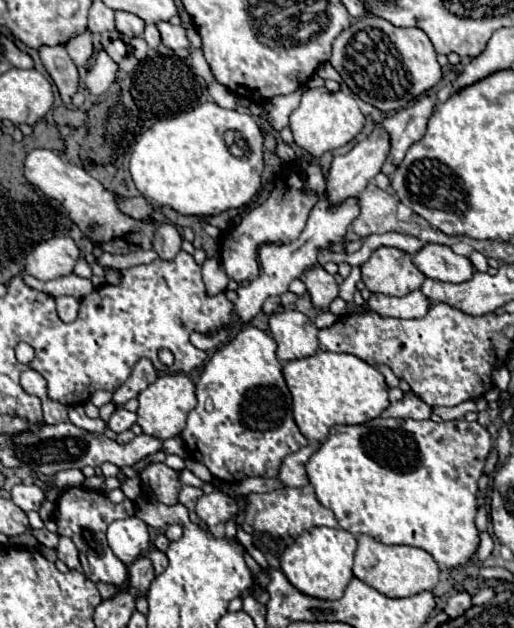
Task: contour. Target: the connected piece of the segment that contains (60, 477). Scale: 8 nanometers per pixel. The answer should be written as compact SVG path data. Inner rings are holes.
M67 469L67 471L59 471L57 475L55 475L55 485L61 489L61 491L65 491L65 489L69 489L69 487L79 487L81 483L83 483L83 473L81 471L75 471L75 469Z

